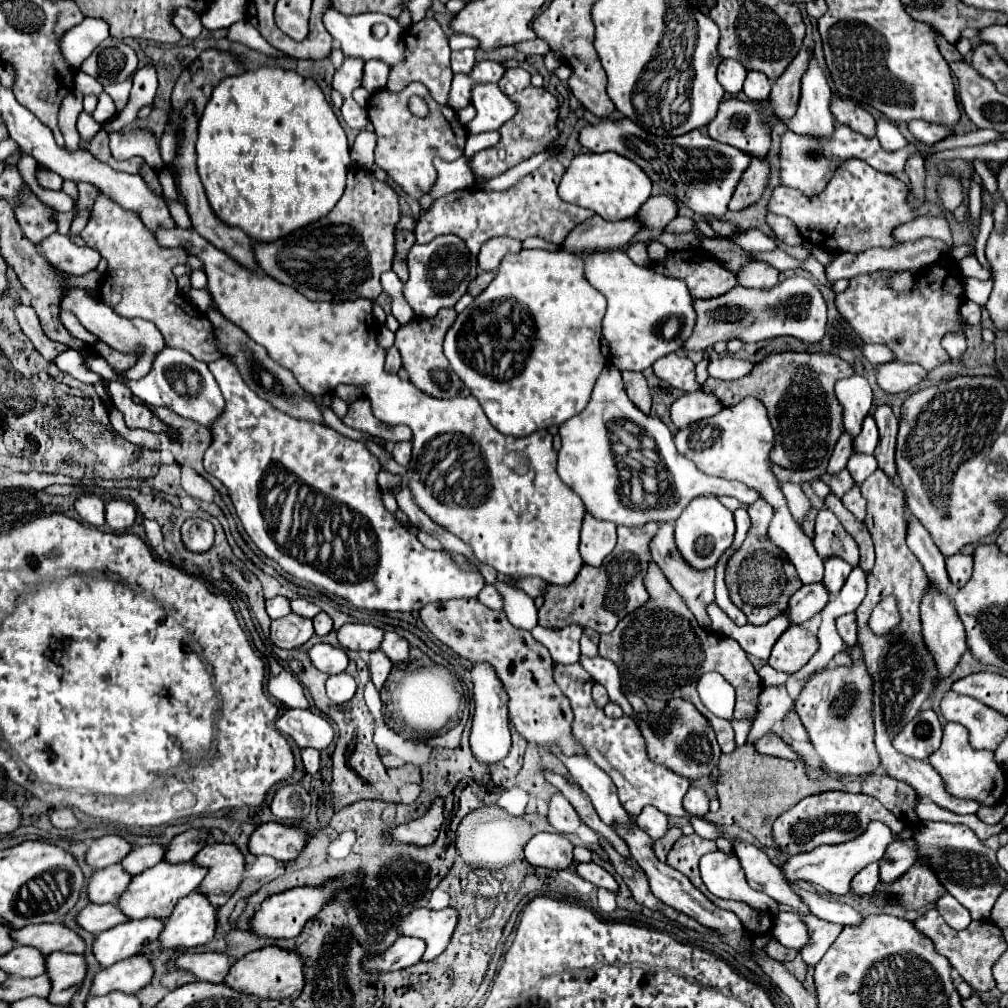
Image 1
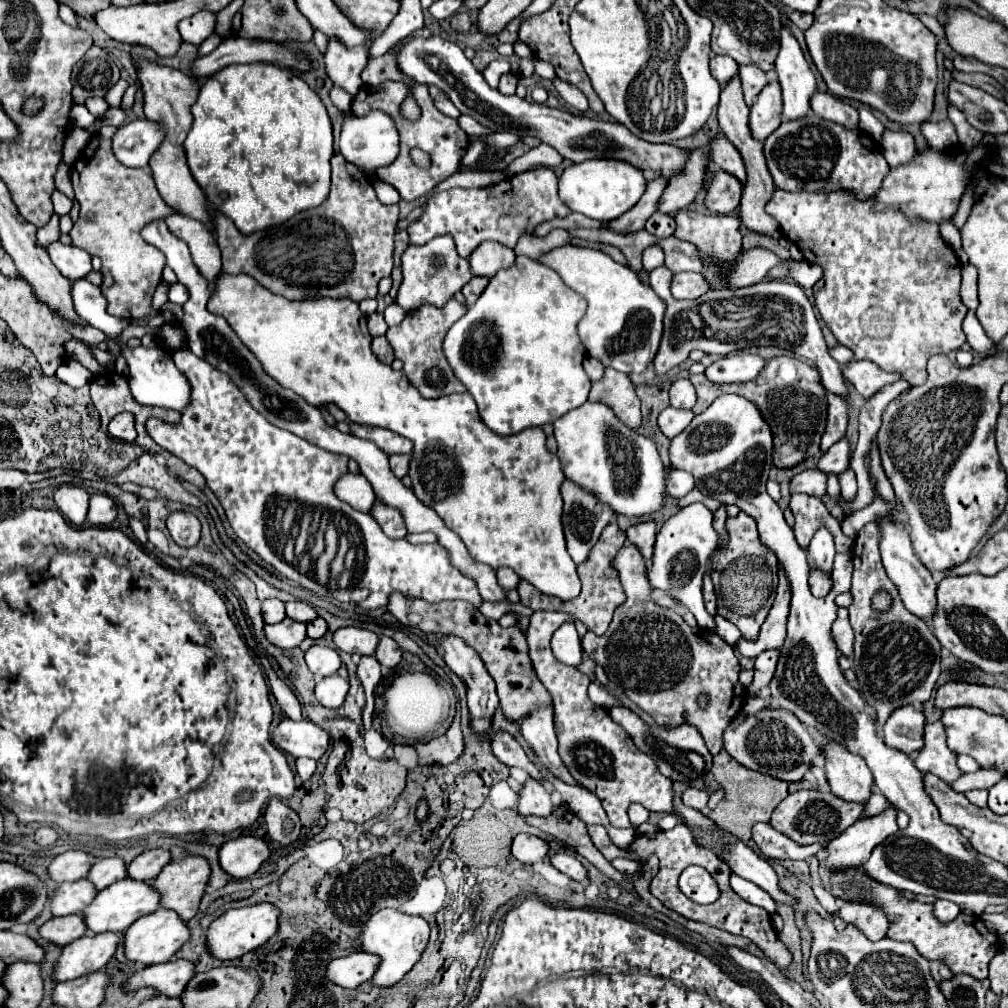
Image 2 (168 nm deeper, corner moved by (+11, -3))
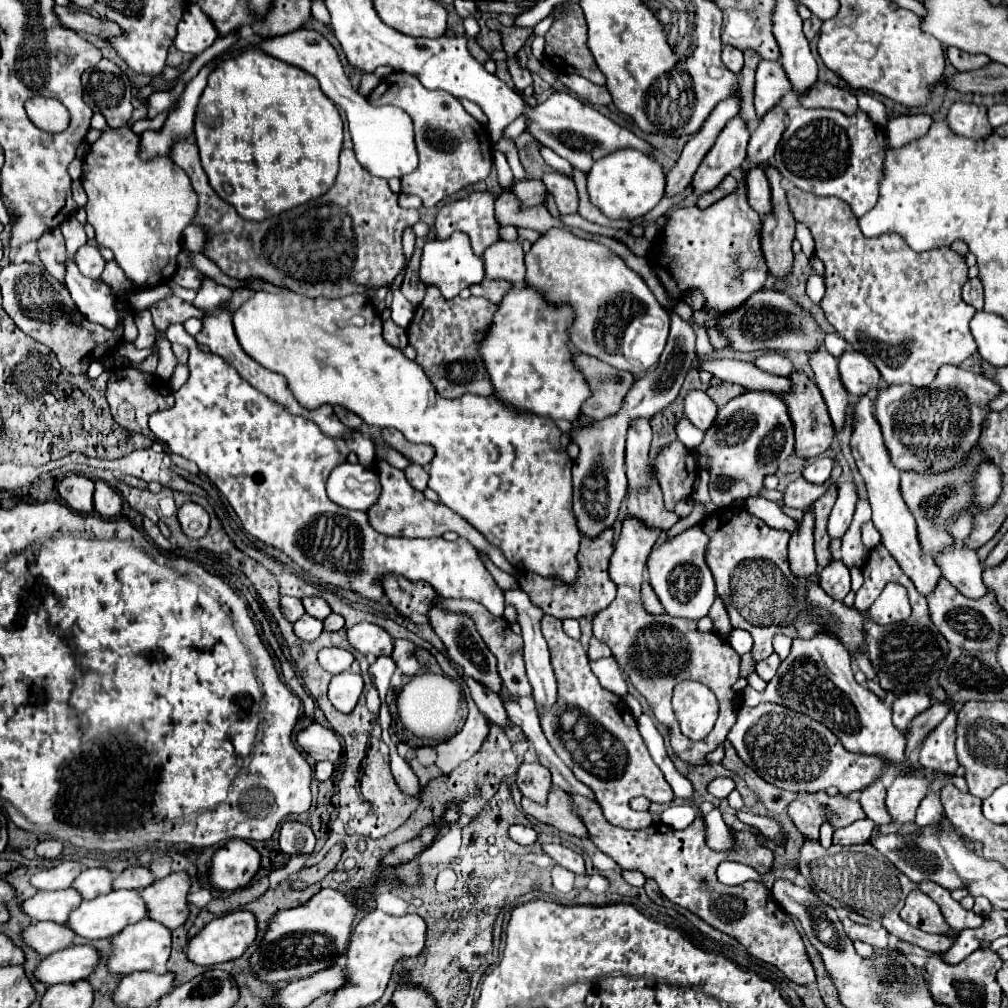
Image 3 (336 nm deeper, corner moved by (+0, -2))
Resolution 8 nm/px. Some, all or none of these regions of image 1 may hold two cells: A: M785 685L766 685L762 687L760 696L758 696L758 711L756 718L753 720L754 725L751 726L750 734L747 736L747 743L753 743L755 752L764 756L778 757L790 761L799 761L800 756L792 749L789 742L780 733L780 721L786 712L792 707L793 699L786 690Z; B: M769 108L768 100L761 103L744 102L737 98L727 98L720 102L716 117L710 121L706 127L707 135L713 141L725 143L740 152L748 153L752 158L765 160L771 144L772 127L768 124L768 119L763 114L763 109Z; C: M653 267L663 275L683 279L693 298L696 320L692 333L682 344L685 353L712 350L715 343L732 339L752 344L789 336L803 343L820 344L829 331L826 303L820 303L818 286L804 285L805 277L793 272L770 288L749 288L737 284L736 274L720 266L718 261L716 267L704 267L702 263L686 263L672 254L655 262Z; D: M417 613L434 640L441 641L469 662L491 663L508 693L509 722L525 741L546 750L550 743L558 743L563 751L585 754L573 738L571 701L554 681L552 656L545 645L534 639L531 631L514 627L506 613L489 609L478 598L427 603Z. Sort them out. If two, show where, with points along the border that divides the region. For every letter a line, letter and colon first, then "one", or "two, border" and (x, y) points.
A: two, border (779, 731), (769, 729), (752, 742)
B: one
C: two, border (737, 284), (717, 296), (693, 298)
D: one

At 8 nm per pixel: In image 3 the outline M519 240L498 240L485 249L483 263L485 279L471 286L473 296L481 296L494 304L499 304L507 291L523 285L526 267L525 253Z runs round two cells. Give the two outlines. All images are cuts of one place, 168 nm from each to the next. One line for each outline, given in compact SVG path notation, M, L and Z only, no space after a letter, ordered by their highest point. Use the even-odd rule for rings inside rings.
M498 240L485 249L483 263L485 278L509 281L515 286L523 285L526 267L524 263L525 253L519 240Z
M485 278L475 286L471 286L473 296L481 296L490 300L494 304L499 304L506 296L507 291L514 288L515 284L499 279Z

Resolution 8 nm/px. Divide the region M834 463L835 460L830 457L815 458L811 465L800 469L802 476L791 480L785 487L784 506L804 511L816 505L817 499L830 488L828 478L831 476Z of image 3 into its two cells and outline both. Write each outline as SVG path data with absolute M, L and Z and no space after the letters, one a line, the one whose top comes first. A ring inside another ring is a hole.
M825 457L825 459L815 458L811 465L800 469L801 477L808 483L821 485L821 483L829 480L828 478L831 476L834 463L835 460L830 457Z
M803 477L791 480L785 487L783 504L786 507L804 511L808 507L816 505L817 499L824 495L824 492L830 488L830 484L829 481L821 483L821 485L808 483Z

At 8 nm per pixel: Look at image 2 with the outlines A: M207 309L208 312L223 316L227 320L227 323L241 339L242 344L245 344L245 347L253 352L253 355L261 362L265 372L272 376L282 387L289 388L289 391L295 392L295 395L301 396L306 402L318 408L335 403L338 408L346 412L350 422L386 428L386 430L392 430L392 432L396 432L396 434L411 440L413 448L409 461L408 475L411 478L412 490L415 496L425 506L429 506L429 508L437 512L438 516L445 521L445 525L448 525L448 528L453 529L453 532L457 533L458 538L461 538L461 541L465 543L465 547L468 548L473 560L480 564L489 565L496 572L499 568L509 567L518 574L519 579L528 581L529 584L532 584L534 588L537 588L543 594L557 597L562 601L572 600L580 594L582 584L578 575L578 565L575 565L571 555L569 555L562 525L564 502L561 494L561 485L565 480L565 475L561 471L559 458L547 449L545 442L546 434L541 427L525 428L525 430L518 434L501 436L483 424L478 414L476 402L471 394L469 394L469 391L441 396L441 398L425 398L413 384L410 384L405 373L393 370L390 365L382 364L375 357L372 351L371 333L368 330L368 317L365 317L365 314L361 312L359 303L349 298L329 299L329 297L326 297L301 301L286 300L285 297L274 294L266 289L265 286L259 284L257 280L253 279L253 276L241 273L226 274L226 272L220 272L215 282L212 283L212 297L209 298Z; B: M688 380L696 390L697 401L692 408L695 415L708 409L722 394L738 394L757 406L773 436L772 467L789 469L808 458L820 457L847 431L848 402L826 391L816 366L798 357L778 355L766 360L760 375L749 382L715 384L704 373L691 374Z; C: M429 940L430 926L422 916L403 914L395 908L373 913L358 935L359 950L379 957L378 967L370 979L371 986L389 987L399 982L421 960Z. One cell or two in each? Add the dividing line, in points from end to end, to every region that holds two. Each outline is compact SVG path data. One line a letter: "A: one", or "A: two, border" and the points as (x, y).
A: one
B: two, border (826, 391), (827, 414), (824, 432), (819, 441), (819, 448), (822, 452)
C: one

